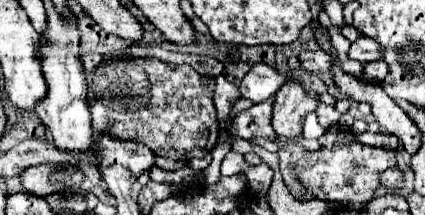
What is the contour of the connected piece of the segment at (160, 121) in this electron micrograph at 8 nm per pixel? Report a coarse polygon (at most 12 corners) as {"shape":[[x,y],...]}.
{"shape":[[112,58],[86,72],[94,132],[172,160],[220,138],[216,80]]}

